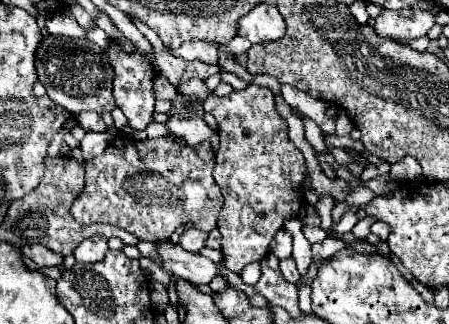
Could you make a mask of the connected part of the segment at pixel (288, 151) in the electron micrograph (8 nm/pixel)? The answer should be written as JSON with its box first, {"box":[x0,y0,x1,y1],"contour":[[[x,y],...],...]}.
{"box":[204,84,306,274],"contour":[[[250,84],[244,90],[232,90],[232,94],[226,98],[218,98],[210,94],[210,98],[204,100],[204,112],[210,112],[218,120],[218,128],[220,128],[218,134],[220,150],[214,166],[214,180],[224,196],[224,206],[218,216],[224,266],[240,274],[246,264],[266,258],[270,240],[276,236],[276,232],[284,226],[286,220],[298,216],[298,204],[304,202],[302,184],[306,174],[306,162],[302,152],[294,148],[294,144],[290,144],[288,124],[278,114],[274,104],[274,94],[268,88]]]}

